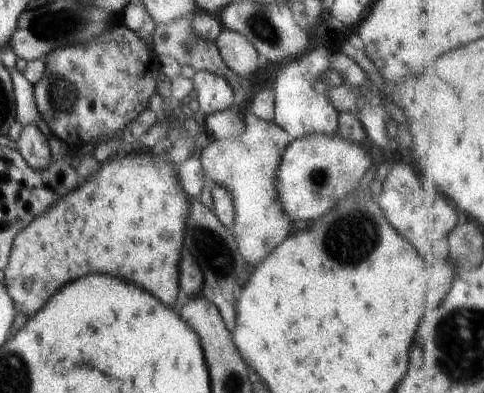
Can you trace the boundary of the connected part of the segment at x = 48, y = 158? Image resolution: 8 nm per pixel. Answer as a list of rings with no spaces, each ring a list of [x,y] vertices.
[[[25,124],[22,133],[16,141],[17,151],[34,170],[44,170],[52,162],[52,154],[44,133],[34,124]]]

